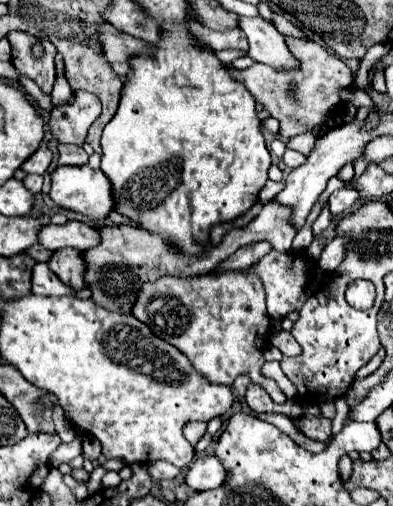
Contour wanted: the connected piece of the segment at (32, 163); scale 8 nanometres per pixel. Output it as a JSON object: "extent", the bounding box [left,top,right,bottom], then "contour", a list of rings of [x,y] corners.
{"extent":[21,144,53,174],"contour":[[[43,144],[29,160],[25,160],[25,164],[21,168],[29,174],[45,174],[51,160],[53,160],[53,152]]]}

